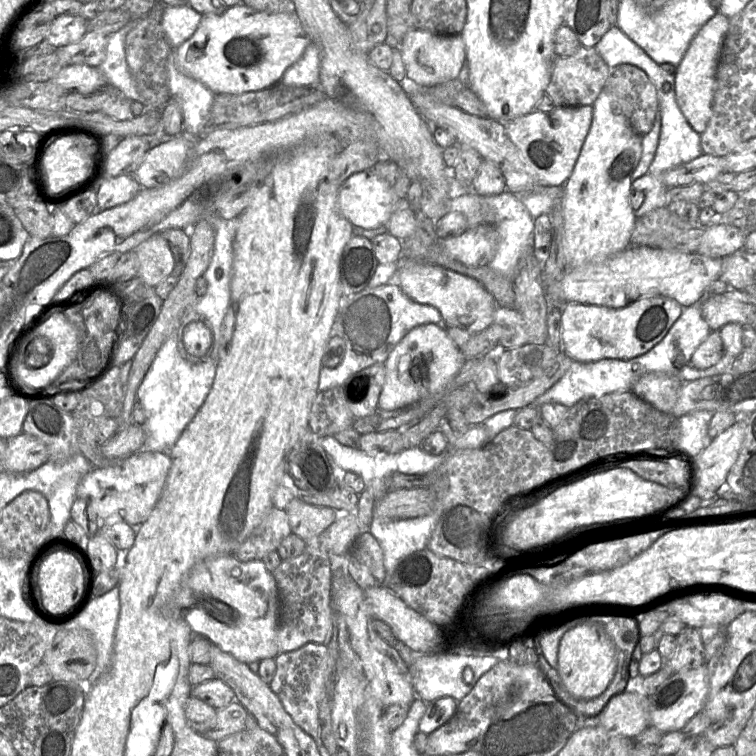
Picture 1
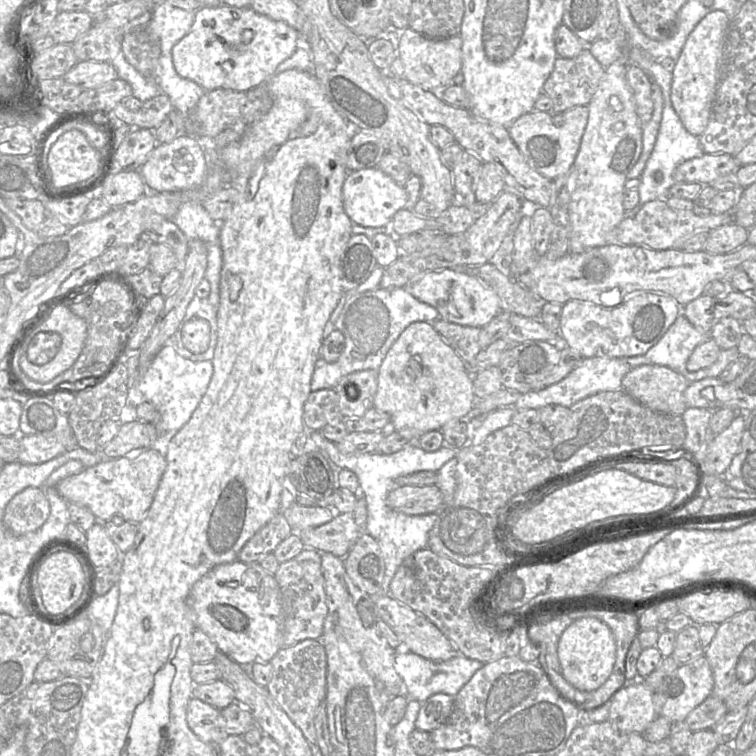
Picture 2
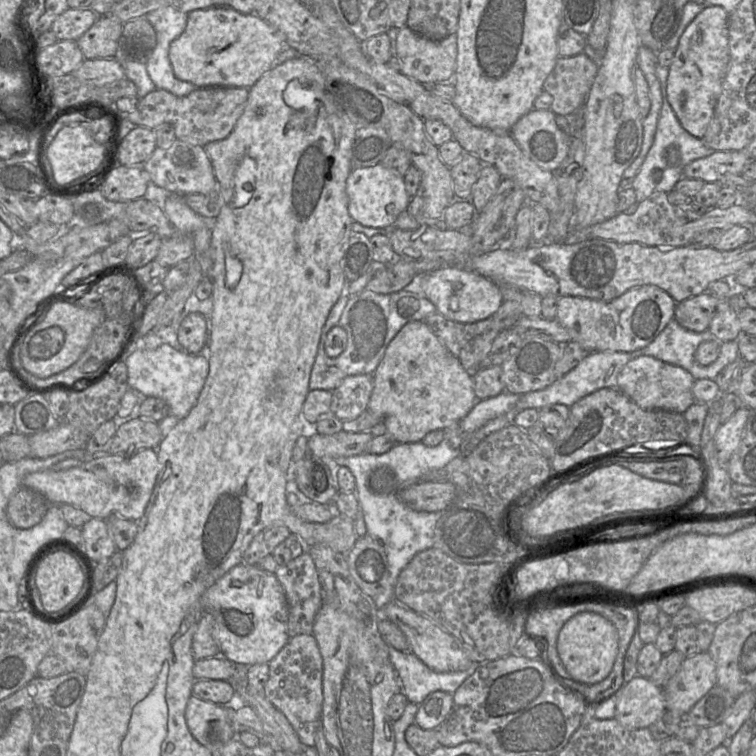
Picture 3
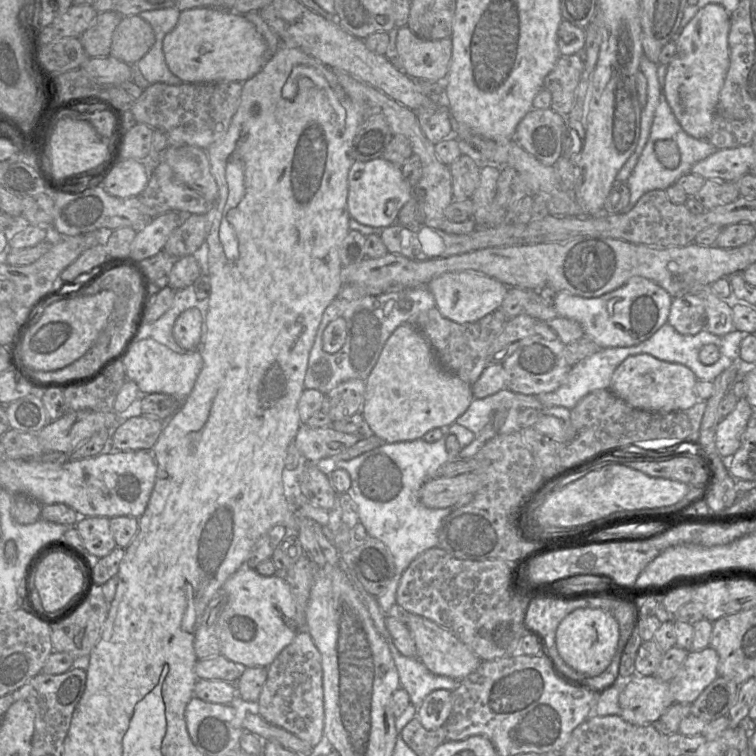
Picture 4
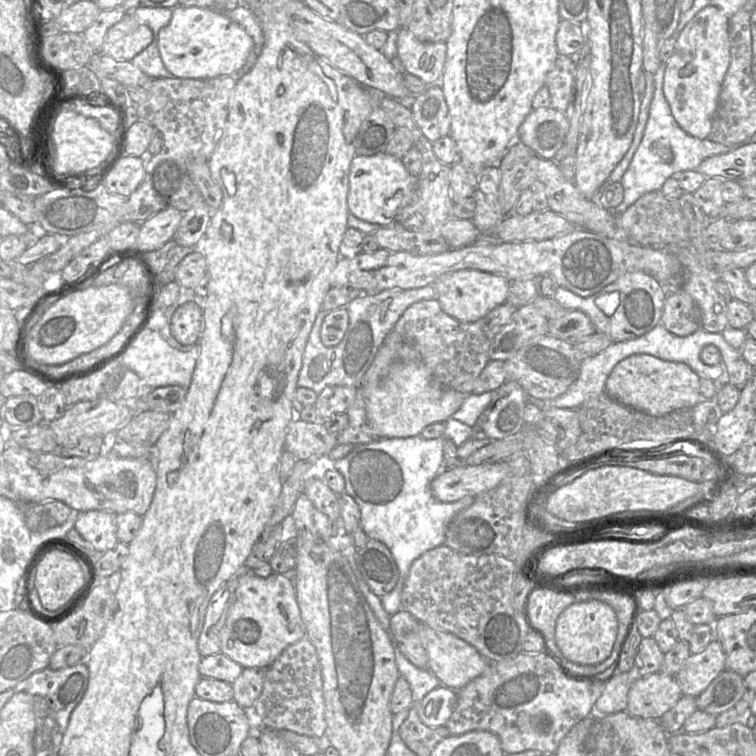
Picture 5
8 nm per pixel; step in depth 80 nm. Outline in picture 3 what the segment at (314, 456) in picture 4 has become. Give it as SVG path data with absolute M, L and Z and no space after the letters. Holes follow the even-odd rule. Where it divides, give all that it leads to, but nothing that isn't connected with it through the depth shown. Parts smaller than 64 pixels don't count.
M341 430L332 435L323 435L318 432L308 437L308 448L312 456L332 458L350 457L365 453L366 447L373 439L371 431L359 433Z

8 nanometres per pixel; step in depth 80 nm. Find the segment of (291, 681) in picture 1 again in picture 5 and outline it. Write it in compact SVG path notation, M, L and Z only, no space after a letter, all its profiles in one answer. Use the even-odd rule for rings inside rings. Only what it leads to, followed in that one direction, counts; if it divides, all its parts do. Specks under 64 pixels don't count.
M308 637L287 646L276 660L266 669L265 681L259 698L253 704L262 718L263 725L273 730L290 730L302 735L321 737L325 735L325 701L321 665L316 648Z

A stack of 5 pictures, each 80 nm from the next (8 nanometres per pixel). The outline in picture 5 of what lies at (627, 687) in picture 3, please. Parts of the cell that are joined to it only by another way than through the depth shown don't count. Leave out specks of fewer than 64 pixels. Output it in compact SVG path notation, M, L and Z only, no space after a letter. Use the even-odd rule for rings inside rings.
M653 673L632 682L626 712L637 718L659 720L682 696L674 676Z

